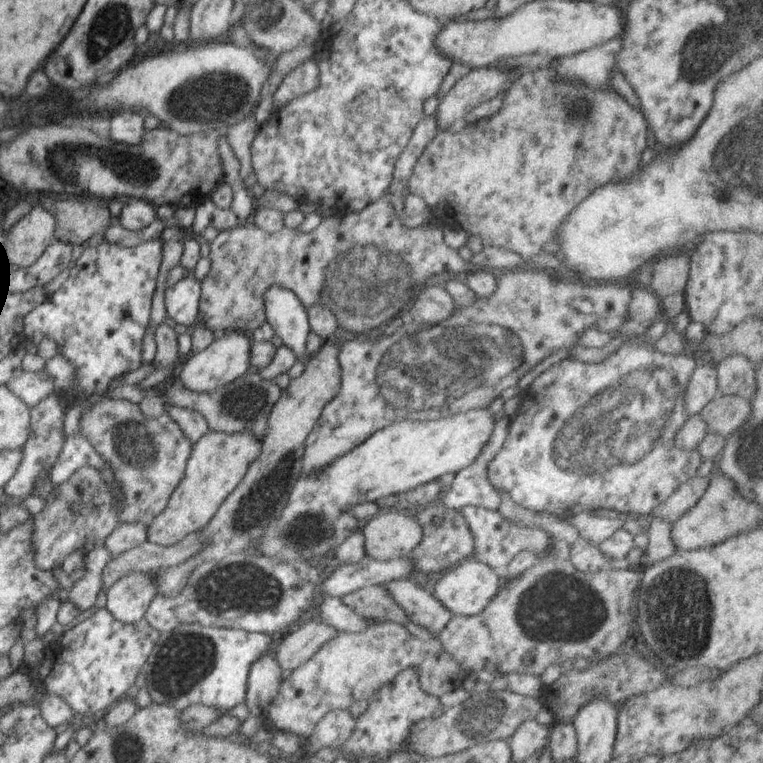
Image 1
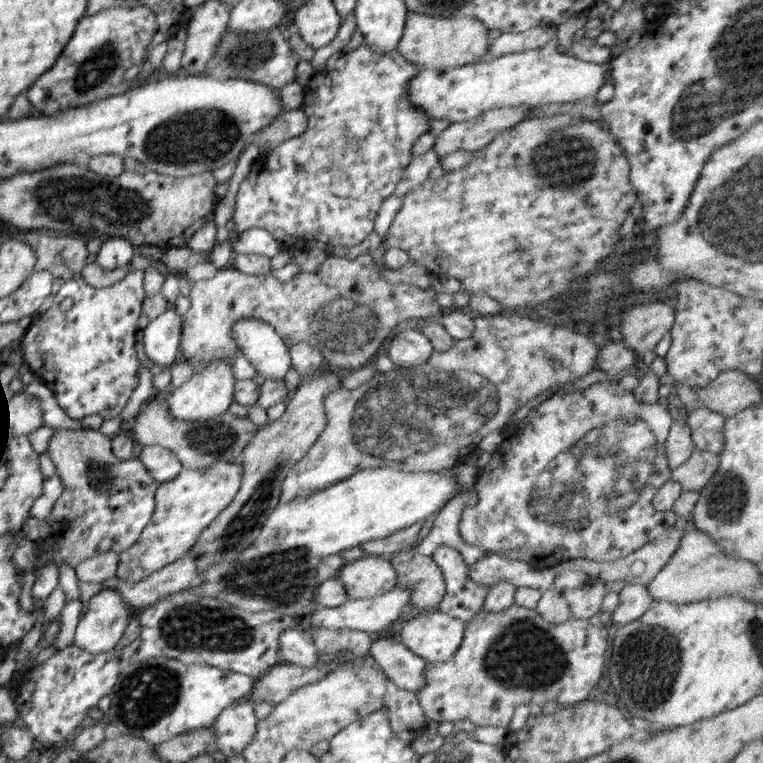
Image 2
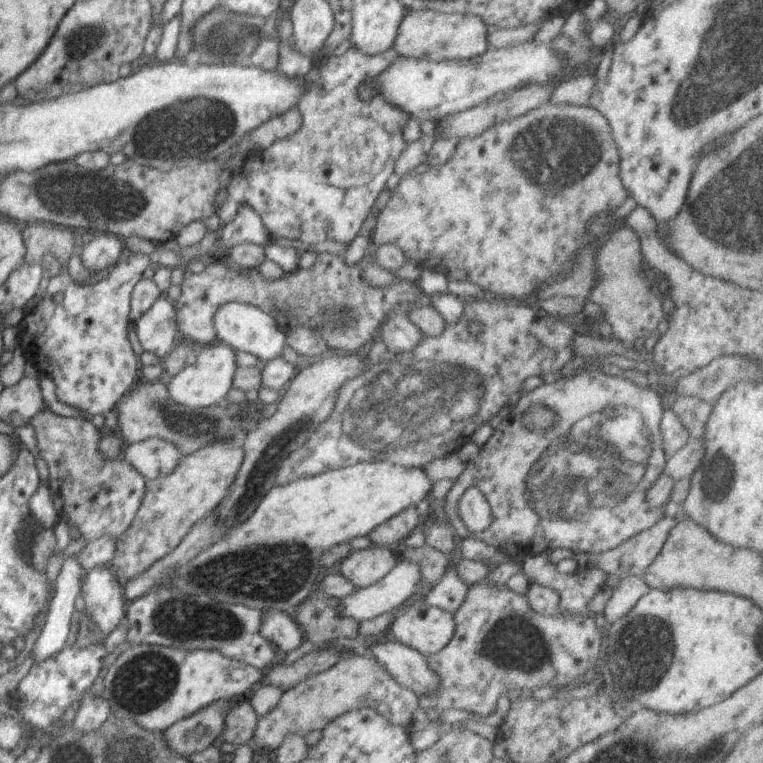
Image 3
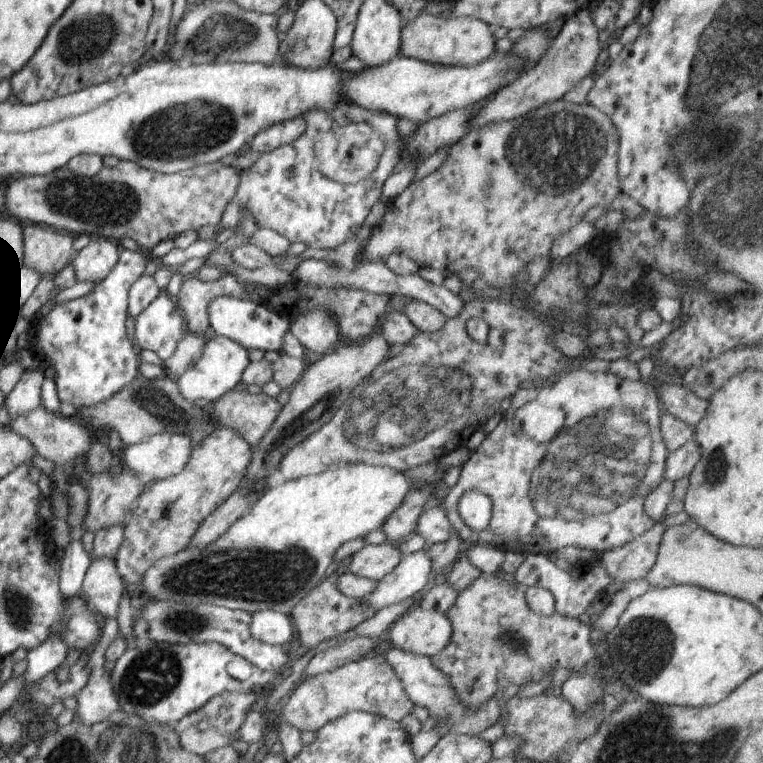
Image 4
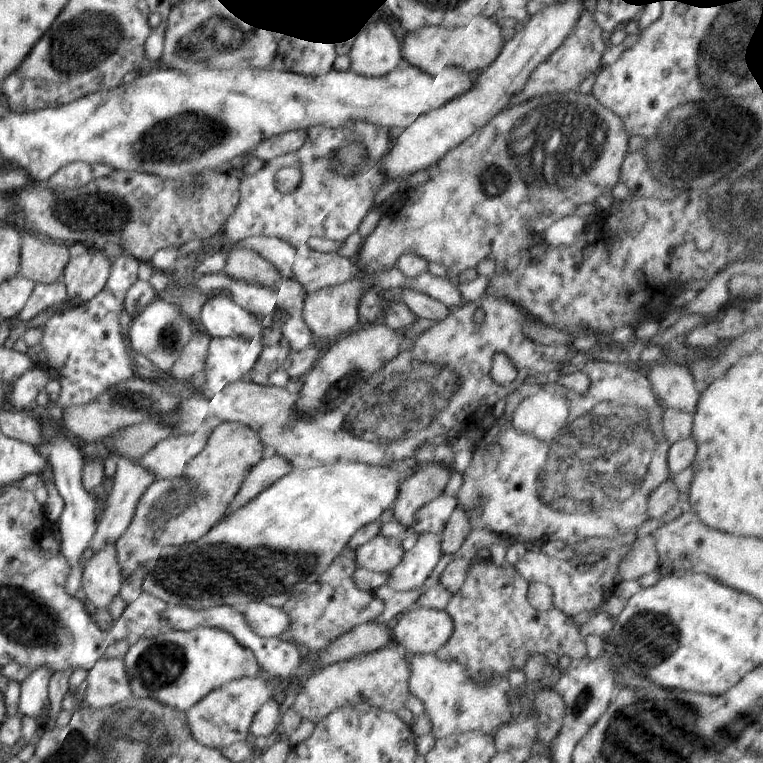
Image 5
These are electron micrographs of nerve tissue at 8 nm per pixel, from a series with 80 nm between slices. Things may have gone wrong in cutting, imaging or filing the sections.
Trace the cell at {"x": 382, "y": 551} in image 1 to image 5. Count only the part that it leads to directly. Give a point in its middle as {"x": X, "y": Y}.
{"x": 382, "y": 554}

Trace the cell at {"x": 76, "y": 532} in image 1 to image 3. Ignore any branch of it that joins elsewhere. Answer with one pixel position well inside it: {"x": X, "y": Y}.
{"x": 102, "y": 497}

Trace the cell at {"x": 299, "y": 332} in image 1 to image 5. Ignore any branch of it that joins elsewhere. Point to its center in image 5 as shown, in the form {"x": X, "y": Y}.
{"x": 221, "y": 317}

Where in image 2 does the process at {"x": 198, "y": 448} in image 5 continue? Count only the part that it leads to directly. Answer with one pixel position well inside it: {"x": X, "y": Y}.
{"x": 162, "y": 463}

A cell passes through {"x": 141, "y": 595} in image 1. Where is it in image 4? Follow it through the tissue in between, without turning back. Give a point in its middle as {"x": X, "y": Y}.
{"x": 103, "y": 587}

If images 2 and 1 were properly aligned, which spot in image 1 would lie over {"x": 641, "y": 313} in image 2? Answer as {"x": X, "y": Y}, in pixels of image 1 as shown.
{"x": 661, "y": 257}

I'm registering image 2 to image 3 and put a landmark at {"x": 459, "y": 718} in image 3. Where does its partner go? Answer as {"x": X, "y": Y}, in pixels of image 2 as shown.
{"x": 466, "y": 728}

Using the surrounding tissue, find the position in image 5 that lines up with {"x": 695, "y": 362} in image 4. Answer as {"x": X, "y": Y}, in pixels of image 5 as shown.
{"x": 699, "y": 355}

